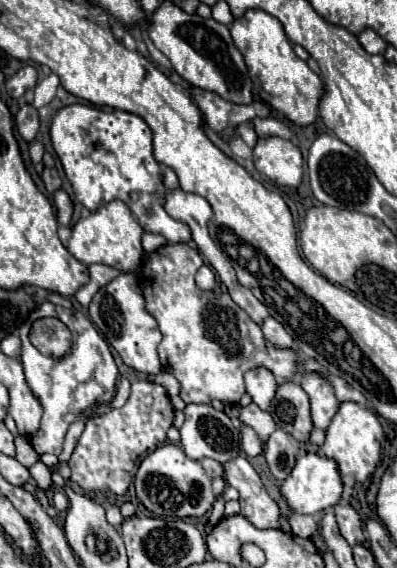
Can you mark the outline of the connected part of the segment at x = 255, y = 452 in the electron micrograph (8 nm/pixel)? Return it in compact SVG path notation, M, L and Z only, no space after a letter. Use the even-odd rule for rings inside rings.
M243 426L241 428L241 450L249 456L255 458L261 454L261 442L259 436L255 434L255 430L251 426Z

